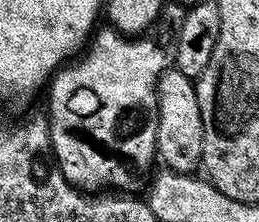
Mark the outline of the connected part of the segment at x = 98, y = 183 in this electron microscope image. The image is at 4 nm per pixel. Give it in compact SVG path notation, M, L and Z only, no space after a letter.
M111 26L97 27L79 59L60 67L47 85L49 112L46 113L46 119L52 153L56 156L56 164L64 177L81 190L119 190L124 194L135 193L144 171L151 166L152 160L154 164L157 159L156 82L160 75L173 67L174 40L171 35L152 35L141 34L133 38Z

